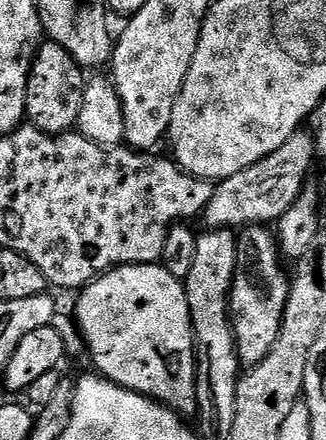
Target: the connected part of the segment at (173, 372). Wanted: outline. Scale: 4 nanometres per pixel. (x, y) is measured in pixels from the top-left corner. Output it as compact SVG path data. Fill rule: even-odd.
M161 262L141 263L107 271L81 288L79 295L82 296L74 307L74 315L82 330L82 339L90 350L90 359L98 366L95 367L97 374L124 389L147 395L183 417L193 416L198 410L198 365L194 327L190 324L188 297L183 280L172 277L172 273L168 273Z

